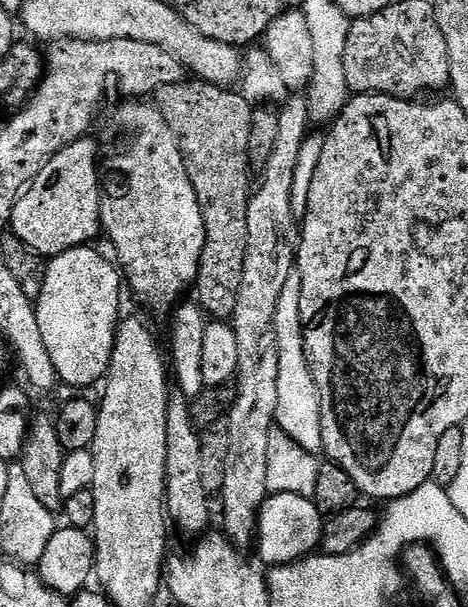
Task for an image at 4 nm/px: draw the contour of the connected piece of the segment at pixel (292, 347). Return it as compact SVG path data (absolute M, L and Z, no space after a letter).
M297 270L290 272L284 282L280 299L276 304L274 329L277 336L279 357L279 377L277 378L277 414L275 425L279 431L288 434L298 445L309 453L319 455L323 446L323 428L320 426L319 391L310 367L306 364L303 350L302 319L300 318L300 274Z

